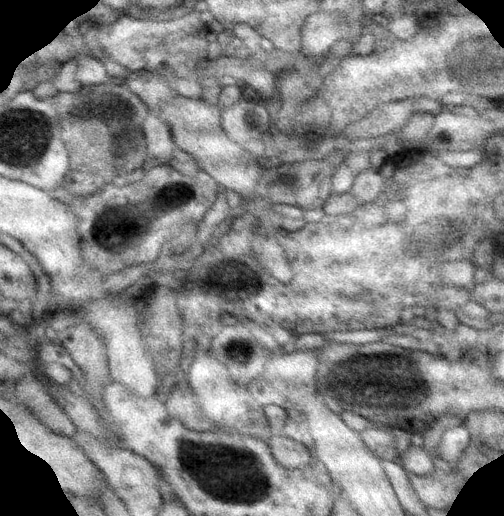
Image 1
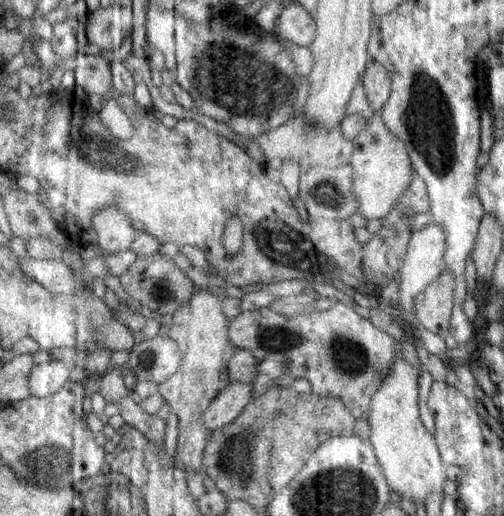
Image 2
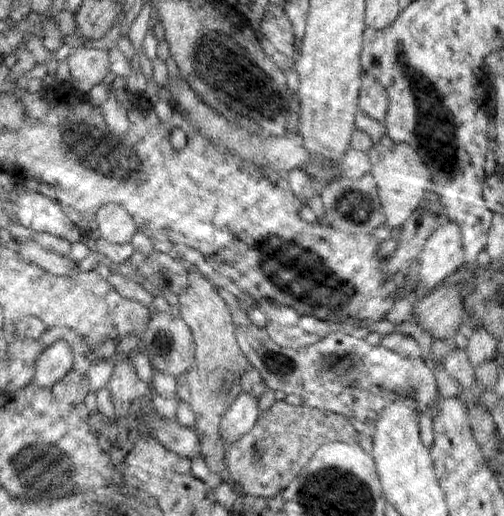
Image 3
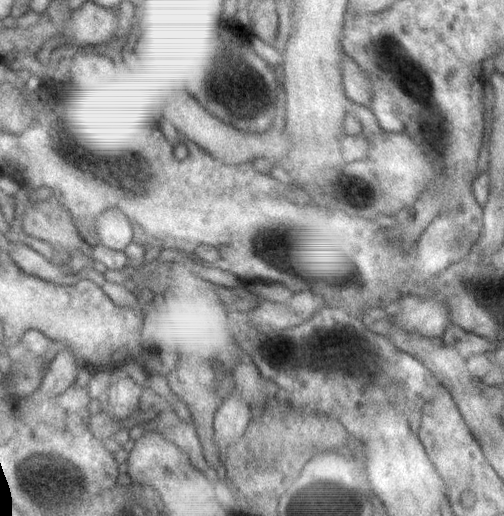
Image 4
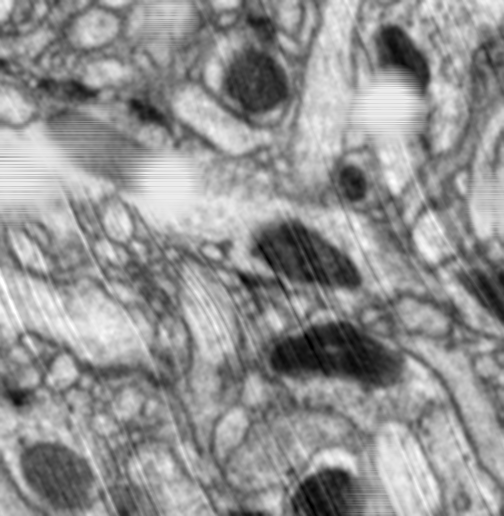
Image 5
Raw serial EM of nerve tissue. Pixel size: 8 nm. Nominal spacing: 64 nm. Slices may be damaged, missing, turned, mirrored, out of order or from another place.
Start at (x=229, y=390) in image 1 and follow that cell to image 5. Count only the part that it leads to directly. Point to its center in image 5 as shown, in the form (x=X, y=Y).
(x=397, y=156)

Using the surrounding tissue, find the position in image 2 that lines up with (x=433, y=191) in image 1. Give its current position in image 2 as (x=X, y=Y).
(x=75, y=188)

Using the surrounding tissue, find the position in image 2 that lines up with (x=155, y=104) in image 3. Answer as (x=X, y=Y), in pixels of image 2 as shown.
(x=162, y=117)

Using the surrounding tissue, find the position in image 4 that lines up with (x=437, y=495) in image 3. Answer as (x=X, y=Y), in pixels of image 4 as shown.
(x=427, y=473)

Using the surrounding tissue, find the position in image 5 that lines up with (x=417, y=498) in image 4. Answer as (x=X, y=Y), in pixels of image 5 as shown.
(x=415, y=496)

